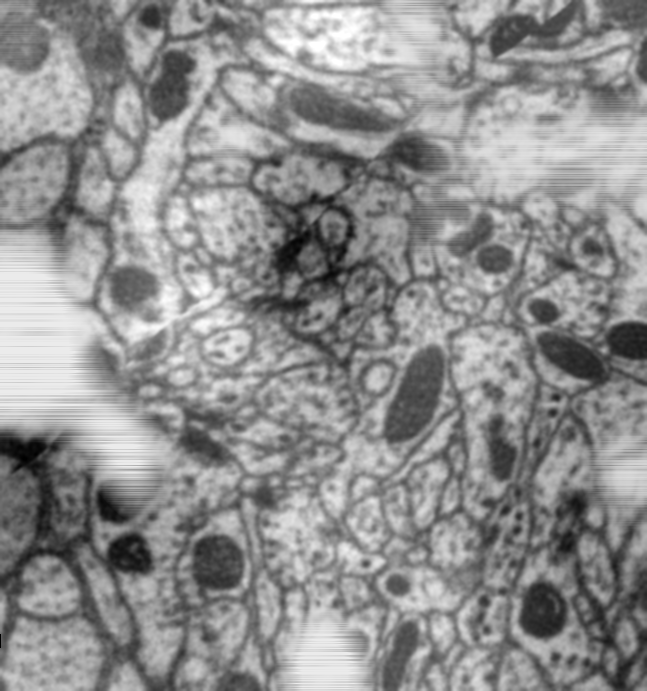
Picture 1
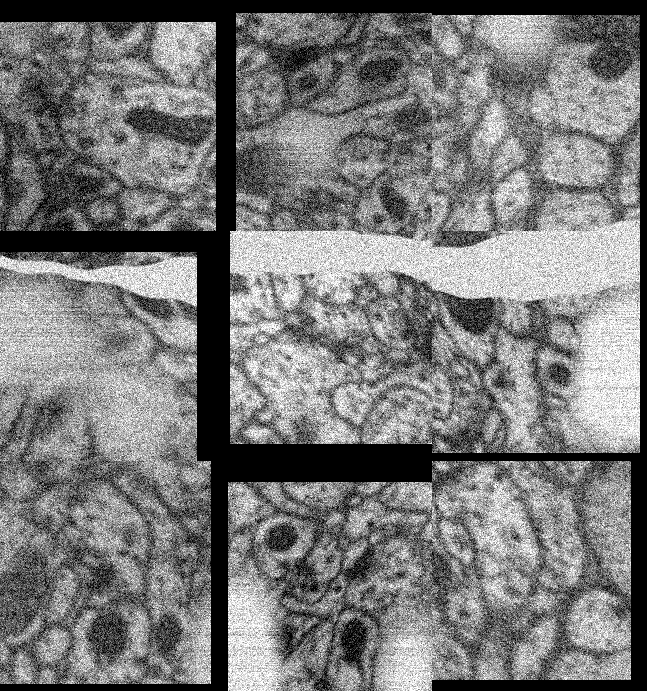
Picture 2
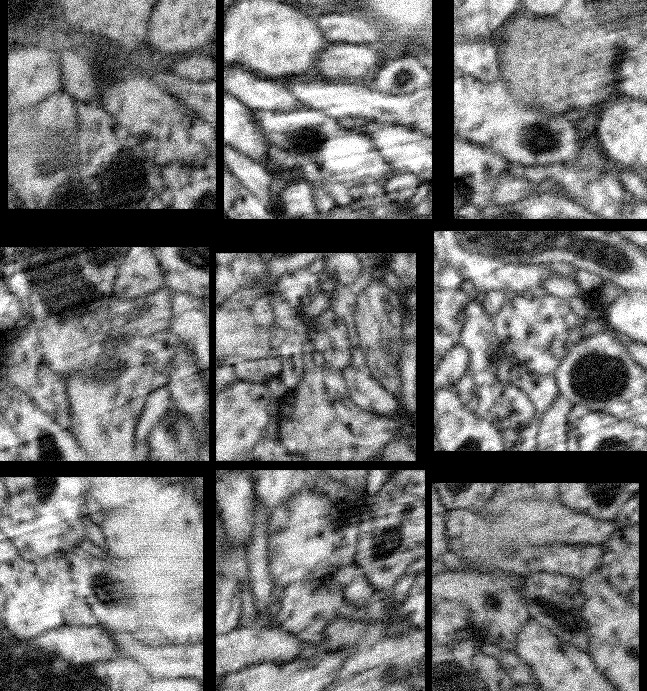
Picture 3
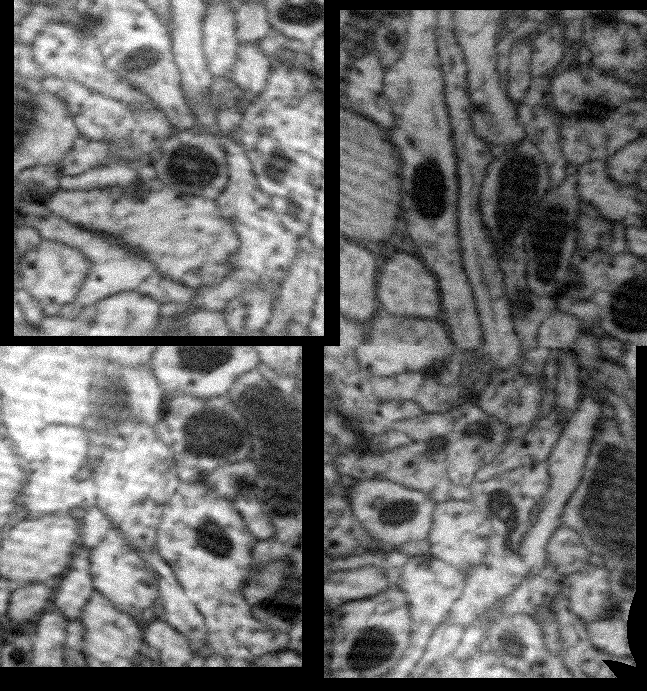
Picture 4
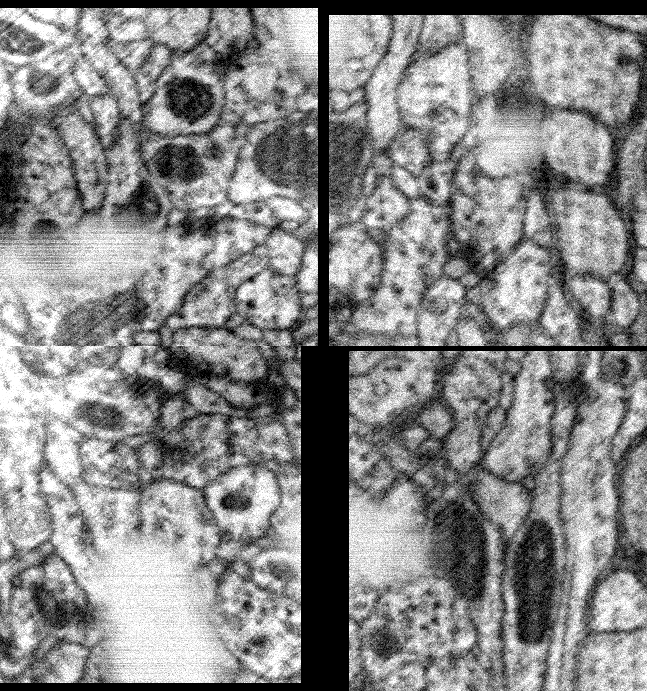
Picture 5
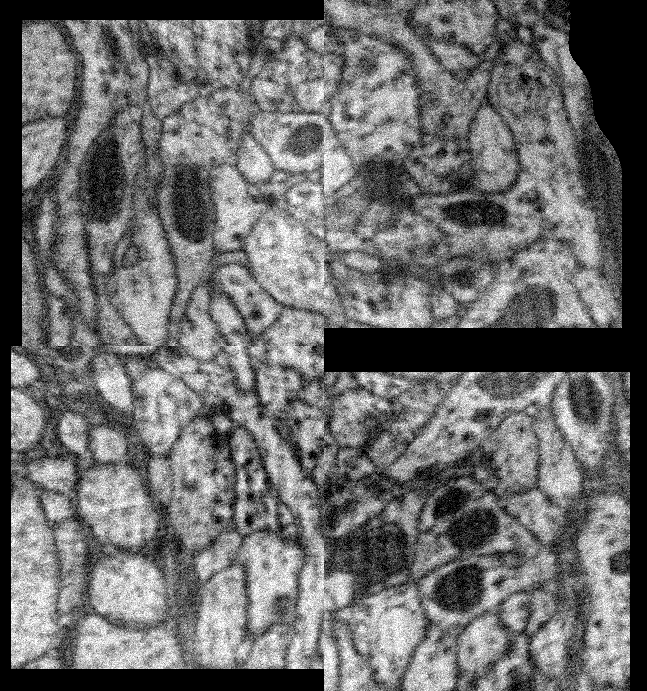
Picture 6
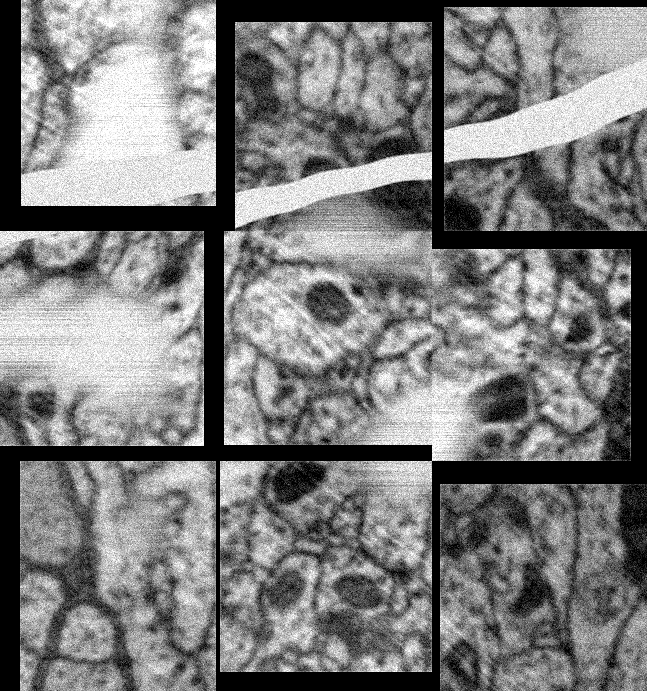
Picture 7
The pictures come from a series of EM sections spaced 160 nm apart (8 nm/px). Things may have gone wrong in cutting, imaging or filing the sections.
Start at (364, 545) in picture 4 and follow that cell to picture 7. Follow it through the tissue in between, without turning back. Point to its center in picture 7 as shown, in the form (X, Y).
(347, 521)

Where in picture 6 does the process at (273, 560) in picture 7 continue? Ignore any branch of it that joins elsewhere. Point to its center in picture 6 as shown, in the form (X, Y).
(239, 204)

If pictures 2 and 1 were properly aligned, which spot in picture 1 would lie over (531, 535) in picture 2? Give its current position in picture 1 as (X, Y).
(104, 510)

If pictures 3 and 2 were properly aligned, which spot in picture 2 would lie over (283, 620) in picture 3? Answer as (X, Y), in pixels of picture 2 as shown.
(55, 407)

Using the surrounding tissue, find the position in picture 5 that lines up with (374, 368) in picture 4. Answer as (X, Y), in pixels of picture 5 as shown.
(240, 366)

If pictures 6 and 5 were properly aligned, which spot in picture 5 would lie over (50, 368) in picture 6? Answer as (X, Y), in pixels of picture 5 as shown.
(639, 361)

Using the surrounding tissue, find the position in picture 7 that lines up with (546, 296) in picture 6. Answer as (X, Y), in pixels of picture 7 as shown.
(566, 363)

